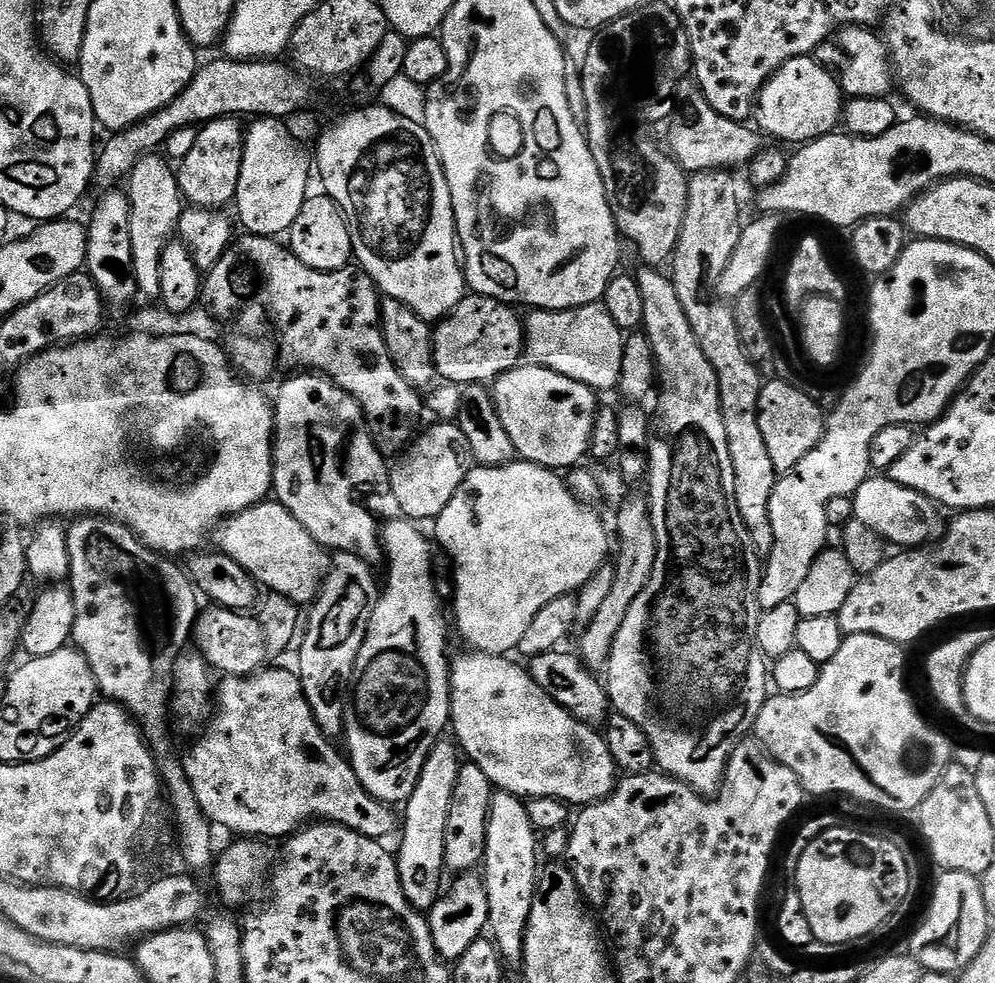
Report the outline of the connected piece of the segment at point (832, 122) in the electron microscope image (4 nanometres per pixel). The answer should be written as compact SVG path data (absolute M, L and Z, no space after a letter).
M815 55L794 58L764 83L760 99L756 101L754 124L765 137L803 146L841 127L846 103L844 89L839 79L831 76L816 59Z

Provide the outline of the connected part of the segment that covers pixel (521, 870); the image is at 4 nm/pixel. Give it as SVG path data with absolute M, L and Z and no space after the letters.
M493 791L486 826L482 879L488 899L487 931L500 952L500 959L508 966L524 963L524 935L534 906L538 879L536 852L538 856L538 833L534 822L530 822L527 803L509 792Z

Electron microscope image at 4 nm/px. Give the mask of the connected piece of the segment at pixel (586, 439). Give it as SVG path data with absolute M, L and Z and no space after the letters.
M528 362L499 376L491 385L490 391L494 406L498 410L498 418L502 418L502 426L506 434L510 434L510 442L514 442L516 455L521 461L541 464L543 468L553 470L572 470L581 463L579 460L583 456L589 455L588 447L598 411L598 396L590 386Z

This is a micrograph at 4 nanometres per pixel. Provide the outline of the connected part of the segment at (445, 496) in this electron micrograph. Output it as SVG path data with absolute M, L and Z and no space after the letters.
M438 422L434 427L426 428L395 461L389 473L388 488L401 510L399 513L414 522L434 520L446 508L474 465L470 442L459 425Z

